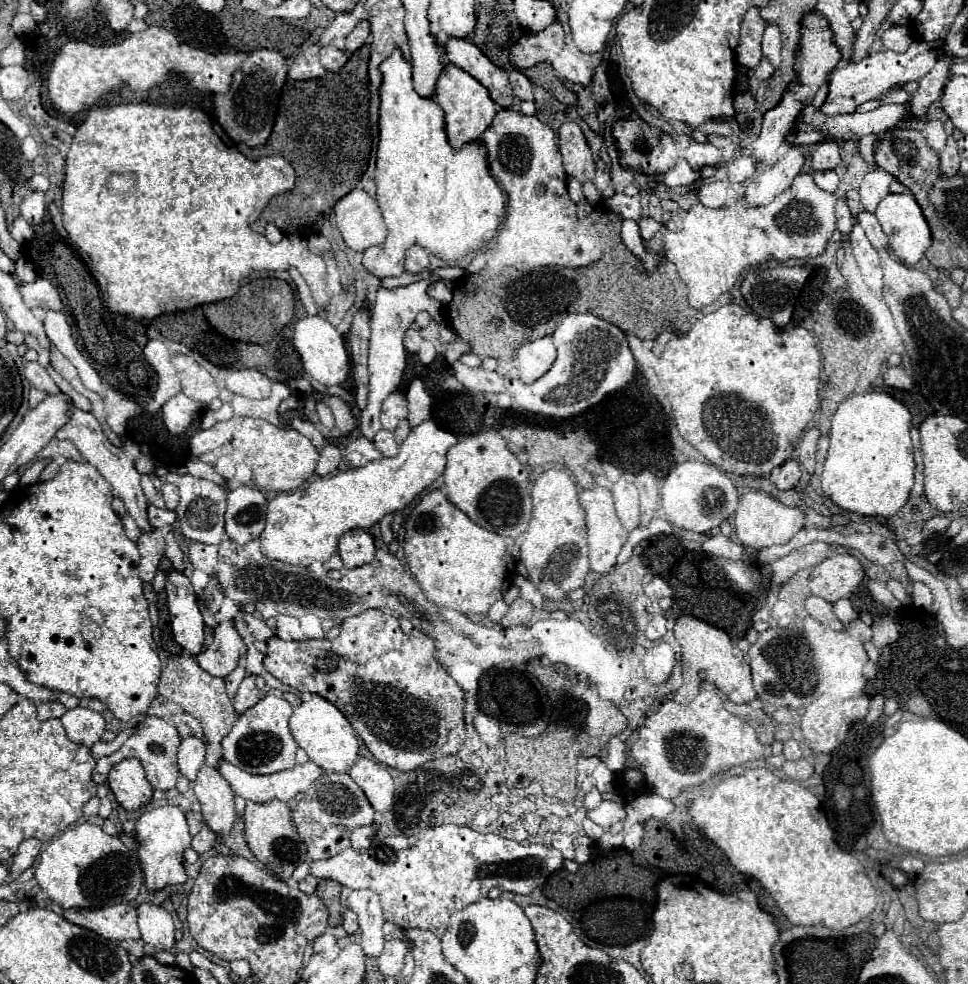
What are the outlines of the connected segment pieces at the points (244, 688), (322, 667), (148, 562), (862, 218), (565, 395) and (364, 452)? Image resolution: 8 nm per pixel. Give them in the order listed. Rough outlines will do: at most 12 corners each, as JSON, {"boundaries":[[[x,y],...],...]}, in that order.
{"boundaries":[[[254,675],[246,677],[234,699],[236,713],[254,707],[262,697]],[[368,609],[264,667],[332,701],[398,771],[456,755],[434,637]],[[160,529],[142,531],[140,577],[152,581],[164,559]],[[862,211],[858,223],[876,251],[888,249],[878,219]],[[592,313],[554,331],[558,357],[532,385],[452,363],[472,393],[570,417],[632,379],[624,331]],[[364,437],[348,443],[346,457],[354,467],[378,461],[382,453]]]}

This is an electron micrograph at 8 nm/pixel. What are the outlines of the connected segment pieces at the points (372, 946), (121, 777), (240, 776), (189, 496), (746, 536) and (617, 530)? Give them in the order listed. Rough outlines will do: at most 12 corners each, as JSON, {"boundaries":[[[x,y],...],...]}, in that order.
{"boundaries":[[[352,891],[346,905],[358,915],[362,949],[378,957],[384,917],[374,891]],[[138,759],[112,767],[108,785],[126,811],[154,799]],[[228,761],[218,771],[250,801],[290,801],[324,775],[312,761],[248,775]],[[160,467],[178,485],[184,537],[220,543],[226,491],[206,479]],[[764,491],[740,497],[734,529],[752,549],[782,545],[802,529],[800,509]],[[606,487],[580,491],[590,567],[608,573],[628,531]]]}

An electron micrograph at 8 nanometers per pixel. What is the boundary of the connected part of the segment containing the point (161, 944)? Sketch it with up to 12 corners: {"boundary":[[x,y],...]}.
{"boundary":[[140,903],[140,937],[154,949],[174,945],[168,909]]}

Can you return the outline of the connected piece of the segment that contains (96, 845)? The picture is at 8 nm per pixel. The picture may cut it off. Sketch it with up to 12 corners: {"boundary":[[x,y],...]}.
{"boundary":[[84,821],[44,847],[36,881],[62,907],[134,901],[138,857]]}

